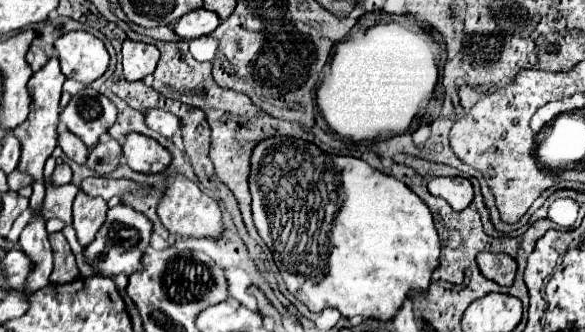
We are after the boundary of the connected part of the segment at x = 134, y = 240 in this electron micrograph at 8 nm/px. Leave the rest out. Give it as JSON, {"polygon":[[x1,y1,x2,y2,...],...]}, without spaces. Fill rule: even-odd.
{"polygon":[[120,203,112,209,108,209,108,217,106,217,102,229,98,231,96,239,84,249,84,257,104,277,118,275,118,273,132,275,134,271,138,271,142,267,140,259,142,259,144,249,150,243,150,233,152,233,152,223,148,221,148,217,134,211,130,205]]}

